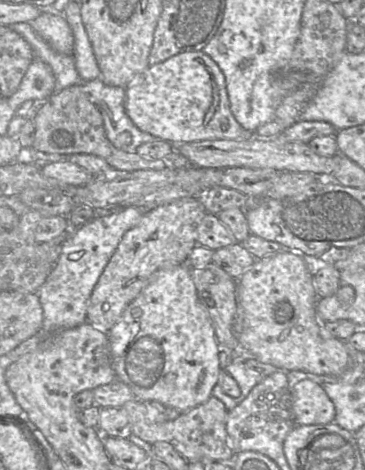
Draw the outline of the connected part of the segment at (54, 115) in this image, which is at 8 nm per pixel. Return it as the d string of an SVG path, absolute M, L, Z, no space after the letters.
M82 82L52 93L33 118L35 138L33 148L50 154L92 154L103 158L115 171L161 170L168 167L166 160L155 160L117 149L106 137L100 110L82 90Z

